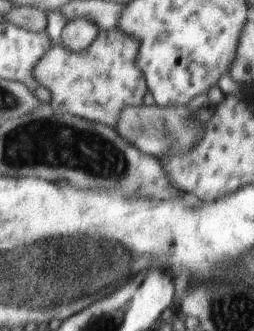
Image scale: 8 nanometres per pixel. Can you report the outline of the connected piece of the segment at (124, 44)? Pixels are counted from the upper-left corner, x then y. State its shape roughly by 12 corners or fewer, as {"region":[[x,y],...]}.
{"region":[[119,26],[35,77],[52,111],[115,128],[150,90],[140,39]]}

